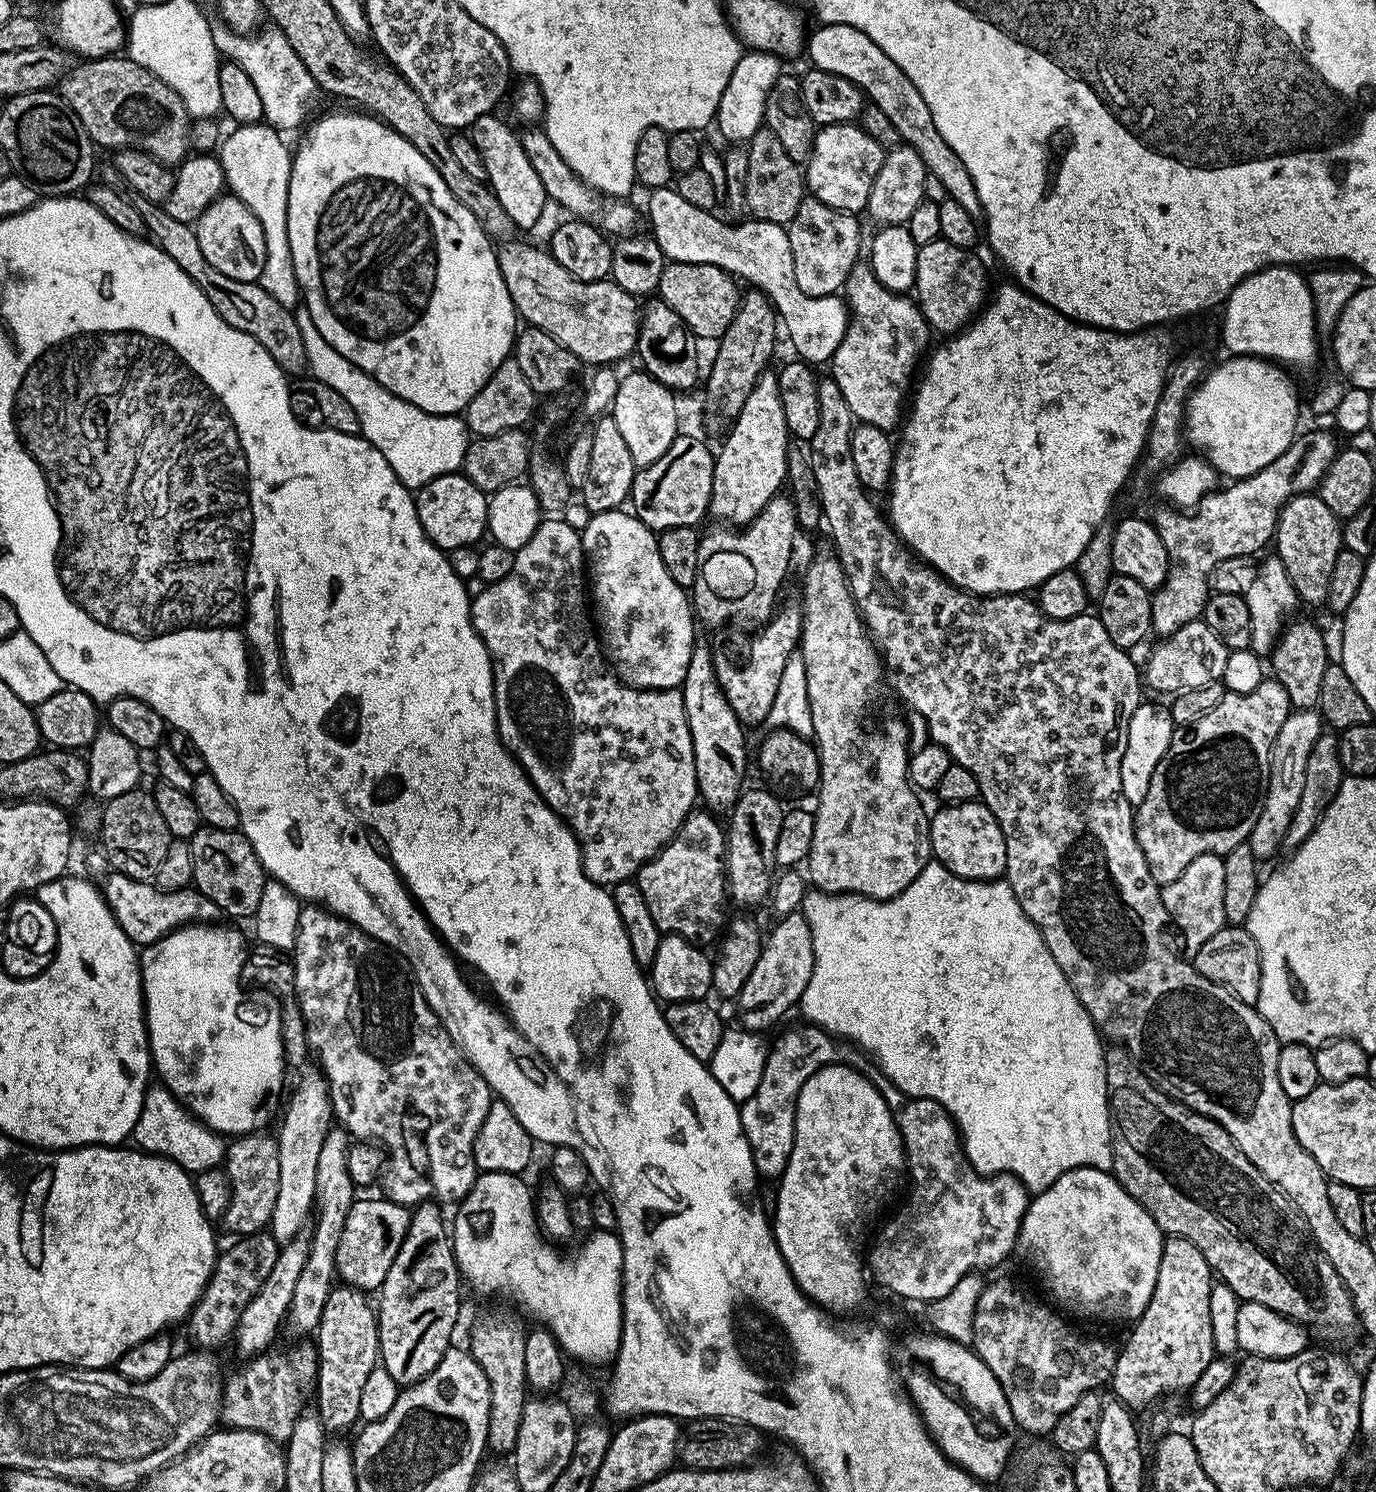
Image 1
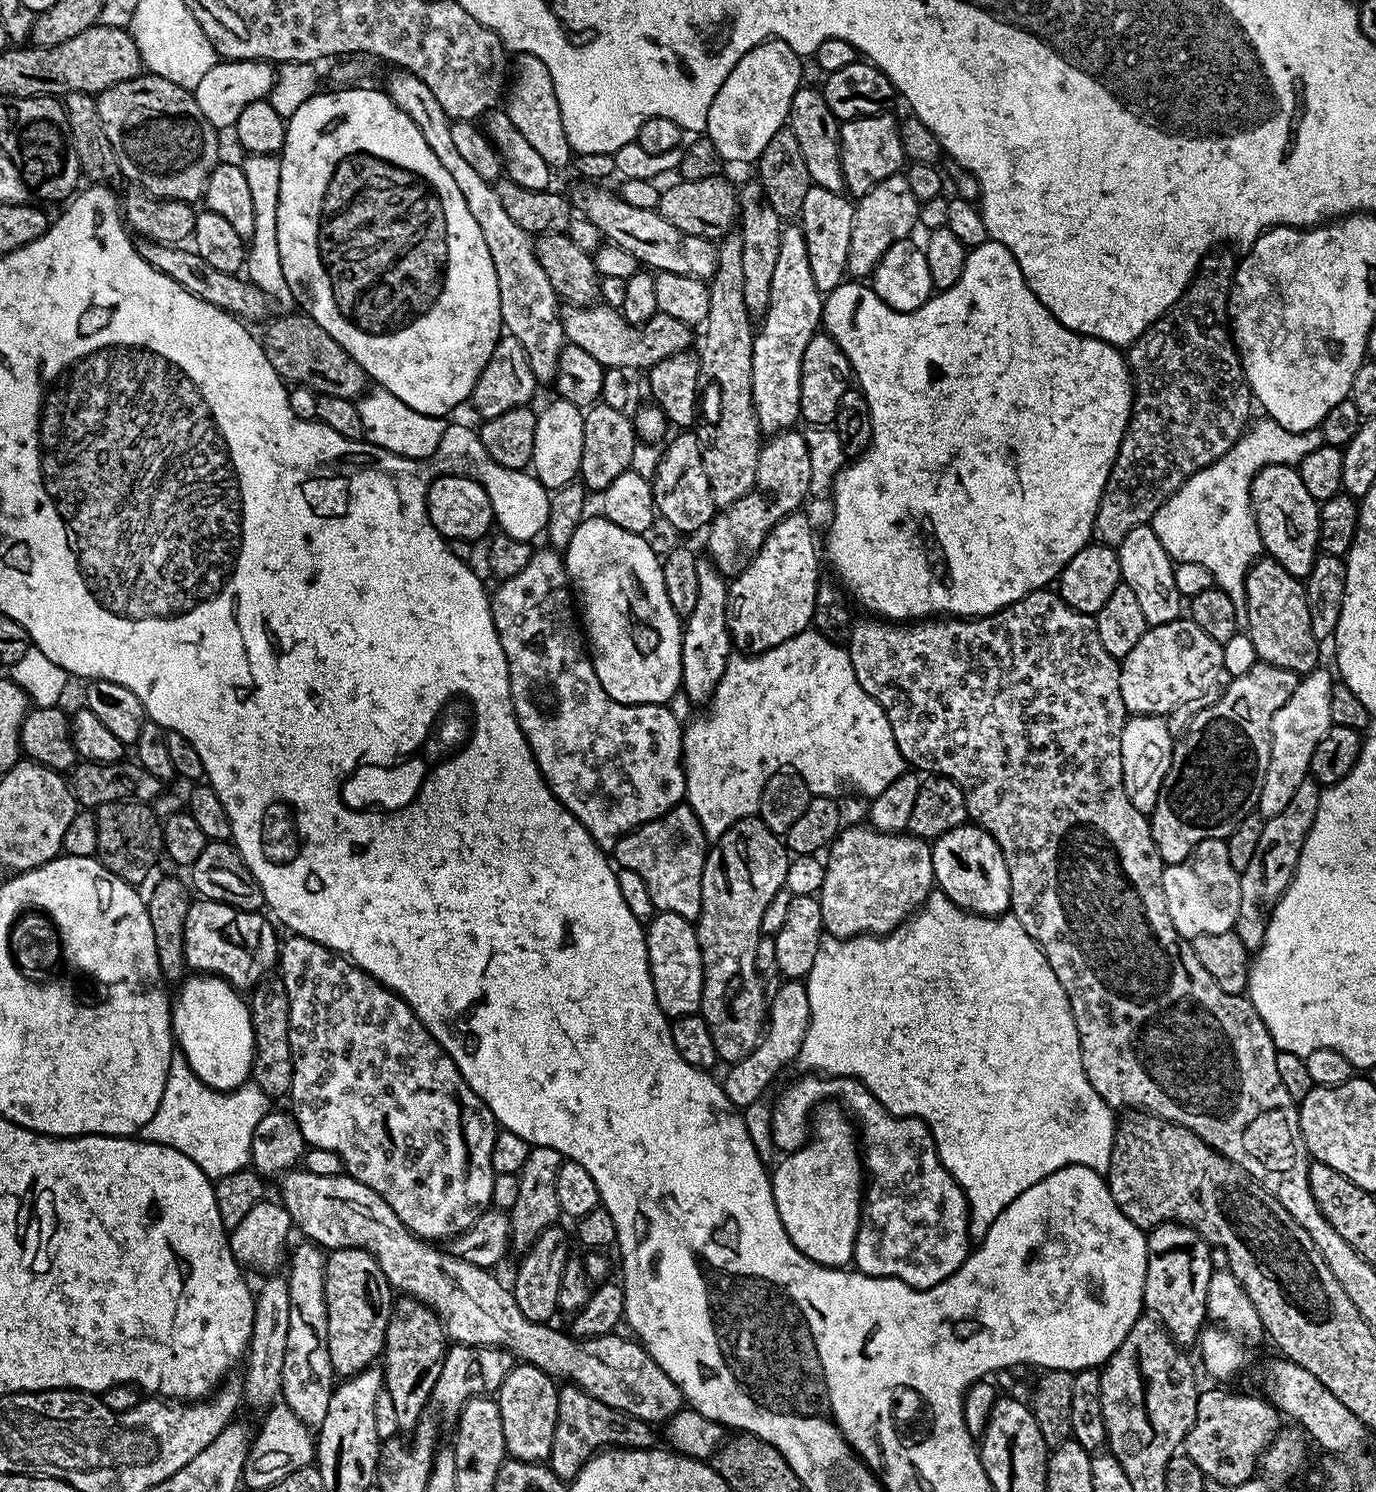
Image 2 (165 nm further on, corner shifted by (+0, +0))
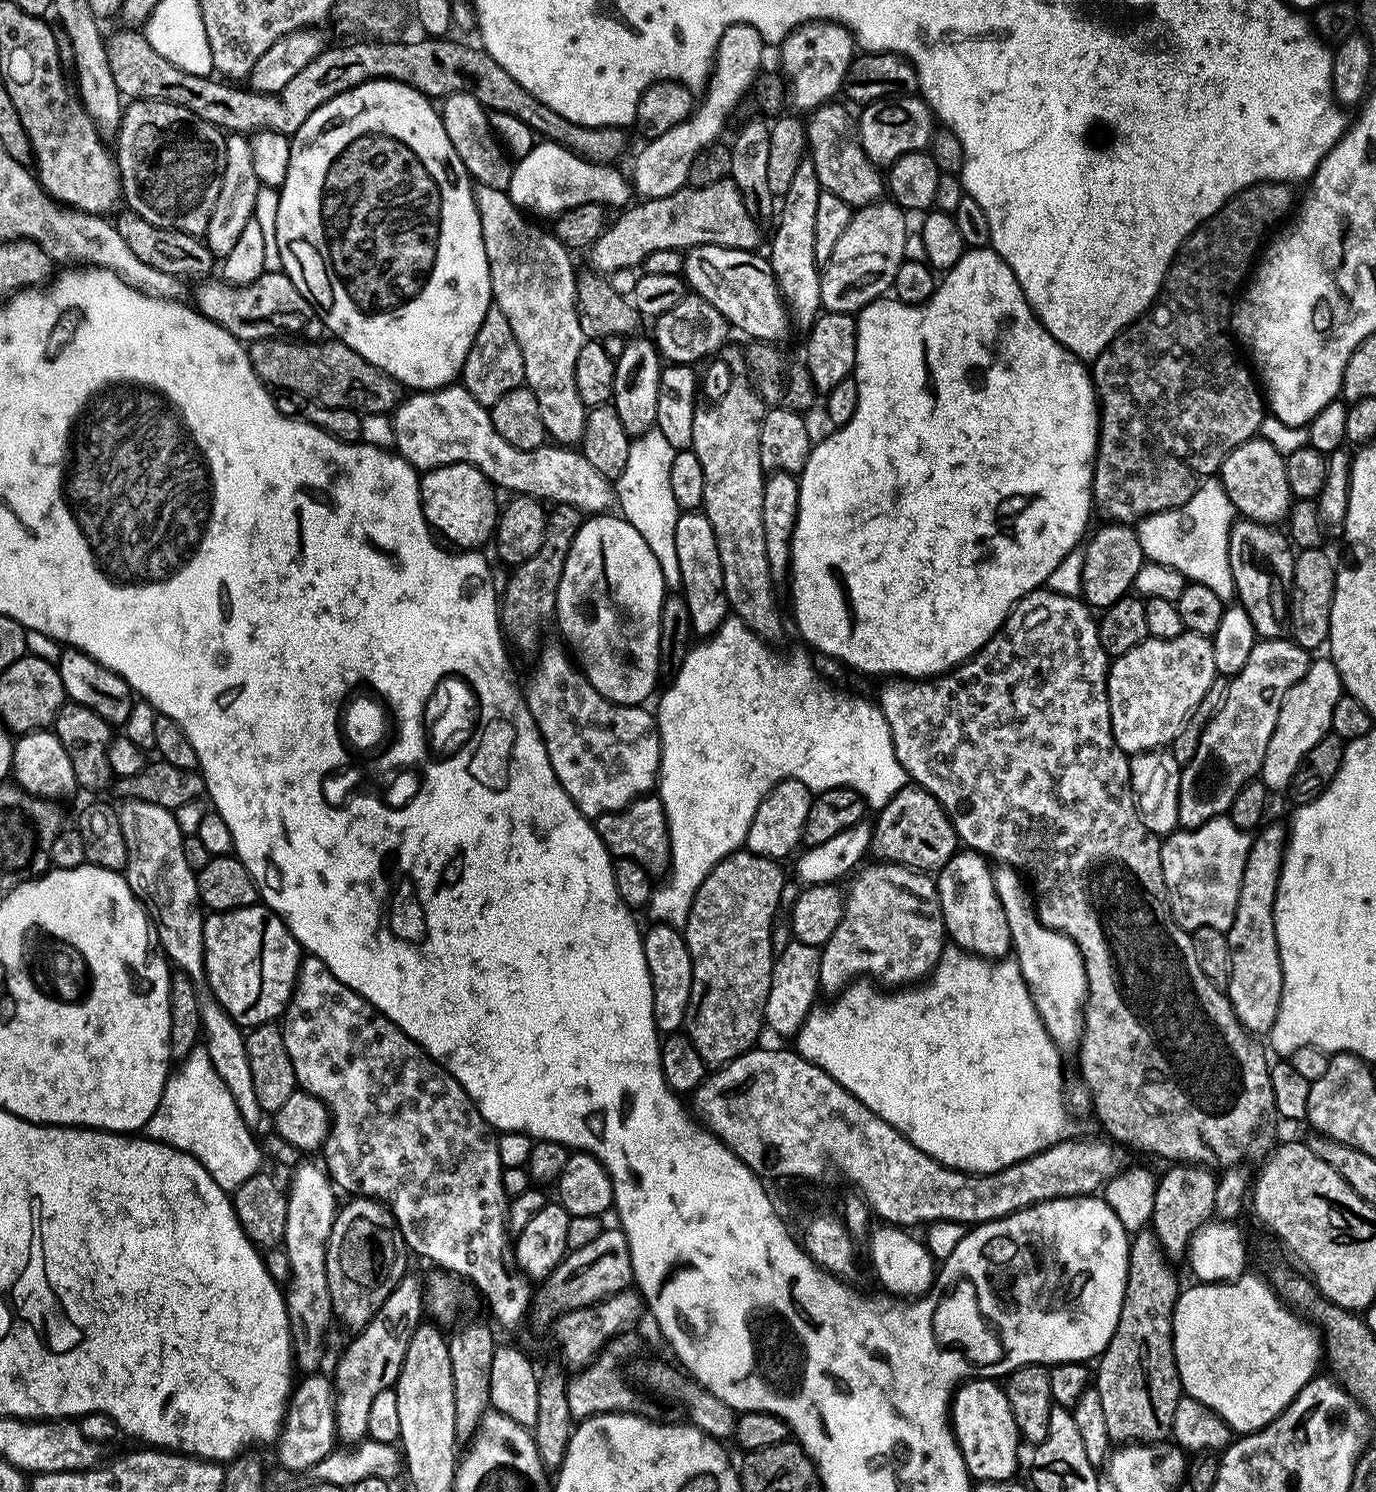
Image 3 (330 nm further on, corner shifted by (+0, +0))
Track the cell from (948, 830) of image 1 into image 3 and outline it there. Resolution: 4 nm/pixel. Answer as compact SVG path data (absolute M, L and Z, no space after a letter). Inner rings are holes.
M960 850L938 869L935 881L947 939L973 956L997 961L1012 952L1012 939L1010 926L1006 926L1006 914L1002 914L996 888L992 885L992 874L989 861L980 853Z

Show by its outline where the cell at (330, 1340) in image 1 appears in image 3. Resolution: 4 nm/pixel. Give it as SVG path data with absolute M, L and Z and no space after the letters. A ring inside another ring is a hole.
M352 1198L348 1205L341 1207L336 1213L336 1221L326 1246L326 1282L330 1286L332 1314L337 1321L341 1320L351 1330L365 1328L374 1318L374 1314L390 1298L390 1290L398 1286L405 1272L409 1271L410 1253L404 1245L404 1235L396 1225L396 1219L387 1204L371 1198Z

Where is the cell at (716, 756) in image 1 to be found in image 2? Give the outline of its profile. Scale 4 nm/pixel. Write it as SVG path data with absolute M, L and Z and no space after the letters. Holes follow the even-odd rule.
M700 558L698 568L698 598L694 610L682 624L682 674L680 683L682 692L688 695L692 704L707 705L712 699L716 683L728 665L729 656L733 655L732 636L726 626L726 598L729 581L721 576L712 566L712 561Z

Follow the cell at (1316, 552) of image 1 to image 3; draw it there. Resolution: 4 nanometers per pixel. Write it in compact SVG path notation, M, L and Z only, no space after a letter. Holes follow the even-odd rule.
M1263 438L1242 442L1224 455L1218 479L1224 487L1224 493L1230 498L1232 507L1243 519L1273 526L1287 521L1294 497L1290 482L1286 482L1285 459L1285 453L1279 452L1269 440Z

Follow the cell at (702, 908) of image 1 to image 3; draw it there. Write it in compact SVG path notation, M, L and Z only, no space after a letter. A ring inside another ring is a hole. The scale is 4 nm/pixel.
M649 794L628 805L621 812L611 812L595 817L598 838L608 847L613 857L638 862L653 877L660 878L667 873L670 862L670 838L668 823L664 817L664 807L659 795Z

